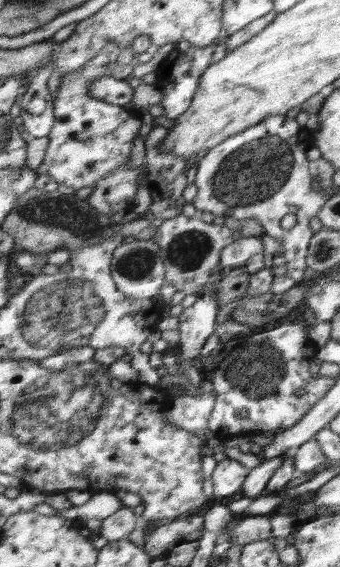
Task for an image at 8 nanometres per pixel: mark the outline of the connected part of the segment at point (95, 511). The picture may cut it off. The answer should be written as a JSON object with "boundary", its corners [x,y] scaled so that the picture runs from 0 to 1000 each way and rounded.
{"boundary":[[[294,868],[276,871],[262,885],[235,892],[212,892],[209,896],[176,899],[159,898],[147,887],[124,885],[106,892],[106,899],[129,908],[176,908],[176,912],[200,912],[200,915],[244,915],[250,919],[276,914],[309,917],[315,912],[359,901],[365,884],[347,877],[338,868]]]}

